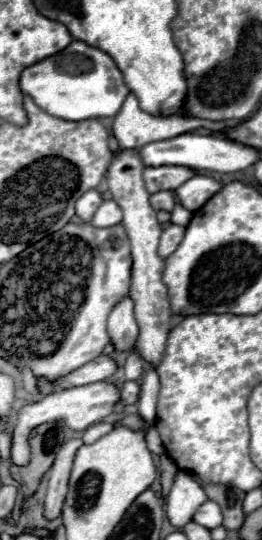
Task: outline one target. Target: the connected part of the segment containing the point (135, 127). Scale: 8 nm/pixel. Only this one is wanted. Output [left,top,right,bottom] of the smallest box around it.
[112,93,239,149]

